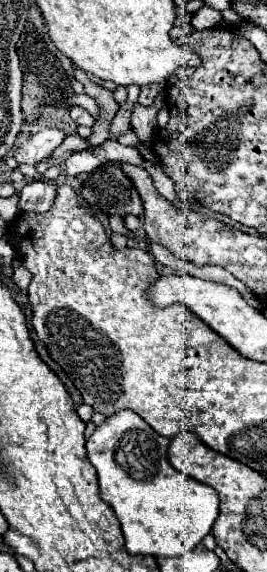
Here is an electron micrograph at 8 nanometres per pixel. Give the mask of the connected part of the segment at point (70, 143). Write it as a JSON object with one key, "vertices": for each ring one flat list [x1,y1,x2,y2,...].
{"vertices":[[69,135,53,153,51,153,51,161,57,159,57,157,63,157,63,155,69,155,69,153,75,153,75,151,81,151,81,149,87,149,89,145,85,143,85,139,77,137,77,135]]}

